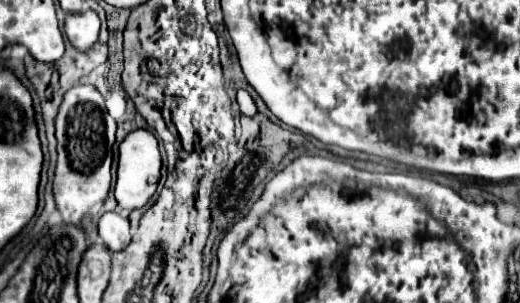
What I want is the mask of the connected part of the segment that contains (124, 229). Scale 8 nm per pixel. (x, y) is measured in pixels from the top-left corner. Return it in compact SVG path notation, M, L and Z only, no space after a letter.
M118 210L106 212L98 222L98 232L102 242L110 252L118 252L130 244L130 222Z

